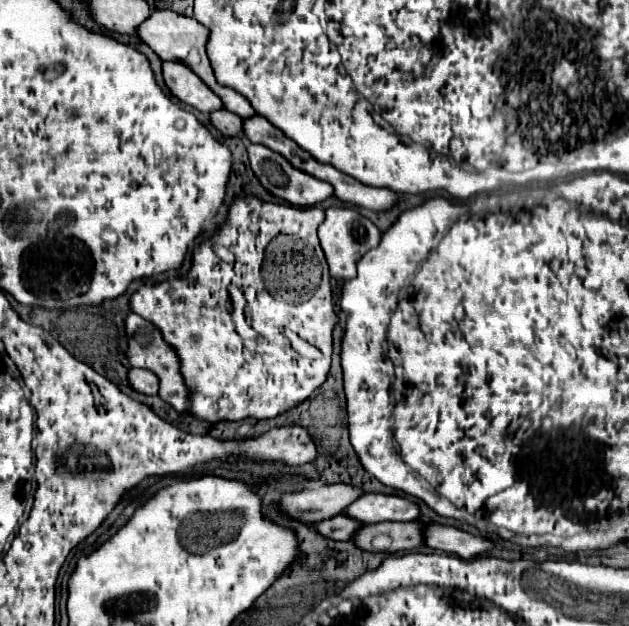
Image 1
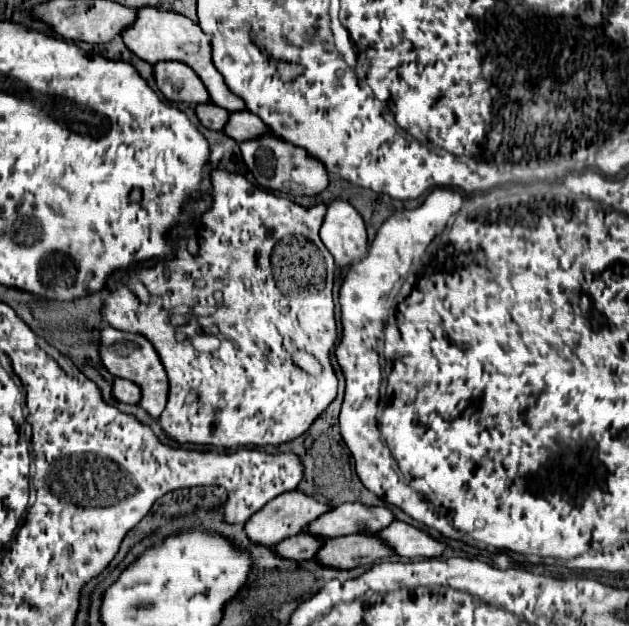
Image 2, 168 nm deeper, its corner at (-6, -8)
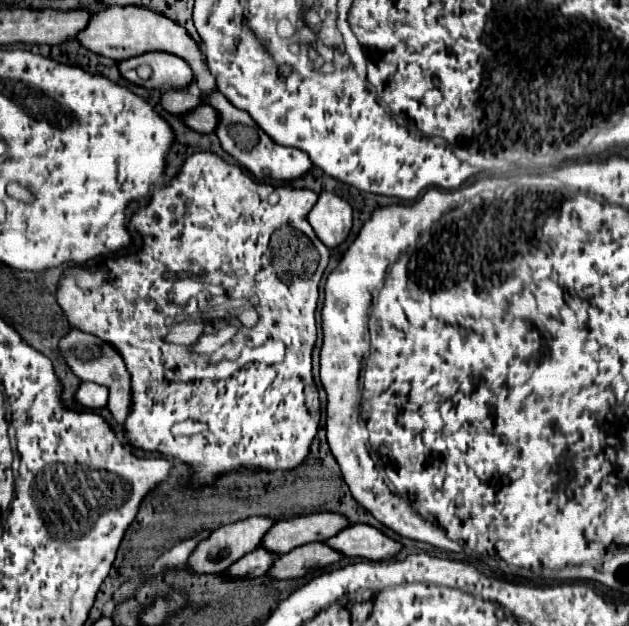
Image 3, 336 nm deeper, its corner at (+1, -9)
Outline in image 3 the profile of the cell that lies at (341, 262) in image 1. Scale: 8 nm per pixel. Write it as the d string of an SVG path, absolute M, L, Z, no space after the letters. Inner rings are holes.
M321 192L307 220L313 226L317 238L327 248L335 248L343 244L351 232L353 210L351 210L351 204L341 196L333 192Z

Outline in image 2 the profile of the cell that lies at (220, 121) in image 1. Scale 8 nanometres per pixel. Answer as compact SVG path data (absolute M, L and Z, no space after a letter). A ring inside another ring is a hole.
M208 103L208 105L198 105L196 107L196 115L198 119L202 121L204 127L208 129L214 129L214 131L224 131L226 127L226 119L230 117L230 113L214 103Z

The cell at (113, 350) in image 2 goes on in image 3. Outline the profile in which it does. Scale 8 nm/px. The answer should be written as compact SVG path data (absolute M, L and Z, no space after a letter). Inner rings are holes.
M69 330L61 342L59 342L59 352L65 358L69 370L81 380L81 382L95 382L101 384L109 390L109 400L107 400L107 408L113 414L117 424L123 424L127 412L129 412L129 404L131 404L131 376L125 368L123 358L103 340L79 332L79 330Z

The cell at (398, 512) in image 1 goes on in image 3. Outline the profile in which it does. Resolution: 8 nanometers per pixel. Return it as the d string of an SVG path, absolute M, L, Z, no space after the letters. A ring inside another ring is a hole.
M333 512L307 514L291 520L275 522L261 540L261 548L273 554L287 554L293 548L299 548L309 542L325 542L335 536L339 530L349 526L347 518Z

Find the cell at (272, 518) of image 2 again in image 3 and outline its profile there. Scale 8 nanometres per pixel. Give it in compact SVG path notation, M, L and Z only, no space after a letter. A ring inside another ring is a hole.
M251 516L245 518L241 522L233 522L227 526L217 528L215 532L211 532L205 540L201 540L193 554L187 560L187 568L191 574L219 574L223 570L227 570L233 562L237 562L241 556L245 556L247 552L259 548L259 540L265 536L265 532L273 526L271 518L263 518L263 516Z

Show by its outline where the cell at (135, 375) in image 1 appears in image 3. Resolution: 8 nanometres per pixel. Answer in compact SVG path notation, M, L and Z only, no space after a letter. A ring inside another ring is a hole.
M83 382L75 392L75 402L85 408L103 408L107 404L107 388L93 382Z

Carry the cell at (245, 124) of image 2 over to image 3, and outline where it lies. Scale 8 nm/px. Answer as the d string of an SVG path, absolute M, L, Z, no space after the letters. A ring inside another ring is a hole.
M201 104L201 106L193 108L191 112L183 114L181 120L185 122L185 126L189 126L191 130L201 132L201 134L209 134L209 132L213 132L215 126L217 126L217 114L215 114L215 110L213 110L211 106L207 106L207 104Z

